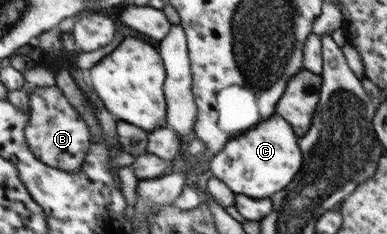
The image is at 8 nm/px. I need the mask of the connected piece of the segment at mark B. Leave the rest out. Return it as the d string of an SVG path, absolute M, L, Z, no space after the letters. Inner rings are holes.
M35 86L29 94L29 122L25 128L25 140L33 154L52 167L65 171L79 171L91 148L91 132L82 116L71 106L61 89L53 86Z

